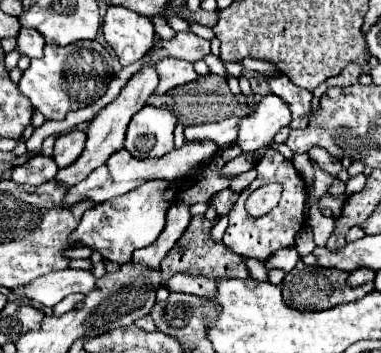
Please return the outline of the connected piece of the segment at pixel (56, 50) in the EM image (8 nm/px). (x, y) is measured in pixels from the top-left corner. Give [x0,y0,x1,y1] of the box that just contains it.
[19,40,115,120]

